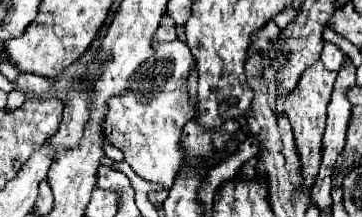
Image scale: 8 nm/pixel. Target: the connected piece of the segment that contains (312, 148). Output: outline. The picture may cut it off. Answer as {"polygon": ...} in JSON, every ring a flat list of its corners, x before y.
{"polygon":[[321,63,313,65,311,69,307,69,303,73,303,81,299,81,295,93,291,93,291,97,287,97,287,101,283,103,283,109,281,109,293,127,293,137,295,137,295,147,297,147,297,153,301,159,301,173,303,173,305,189,311,189,315,173,319,169,321,141,323,141,323,131,327,125,327,101,331,99,335,77,337,75,323,69]]}

